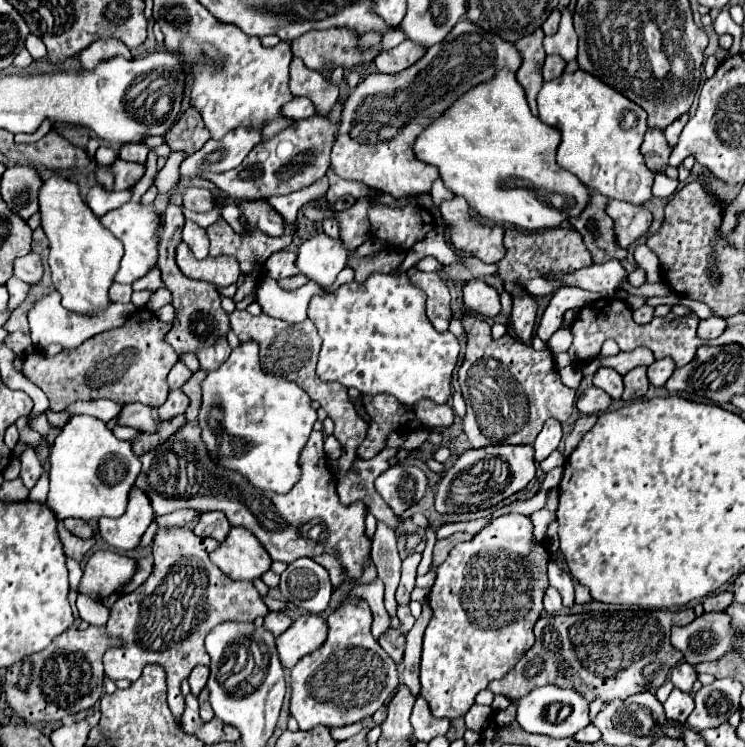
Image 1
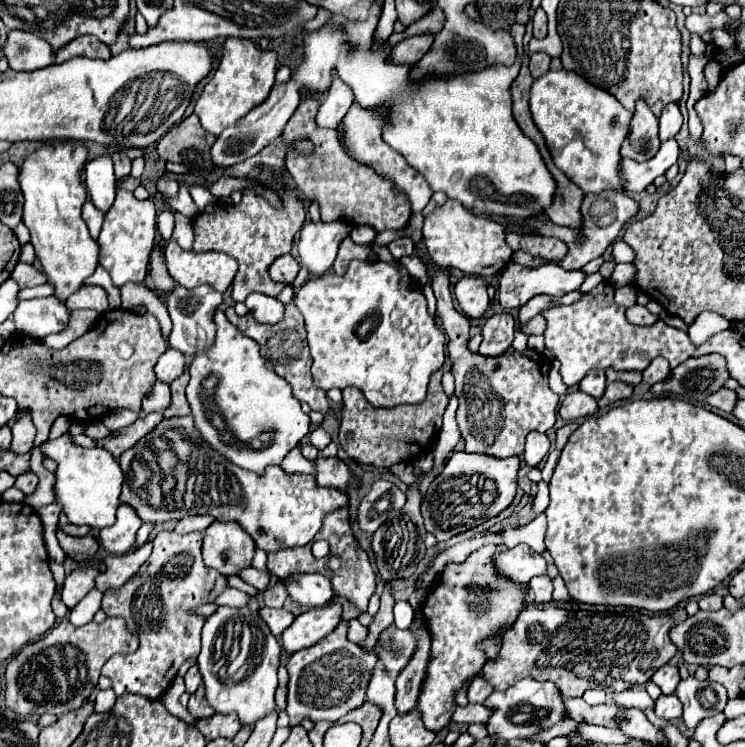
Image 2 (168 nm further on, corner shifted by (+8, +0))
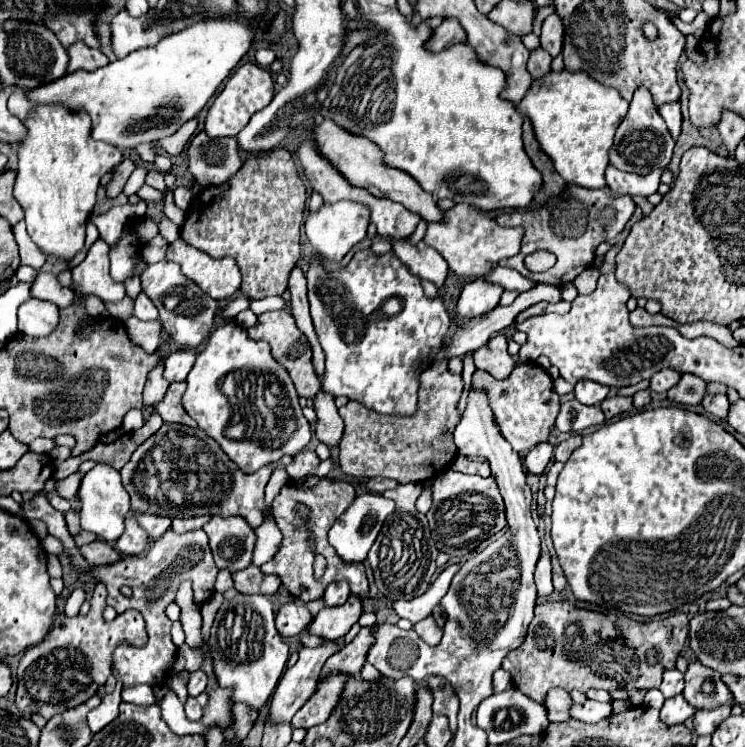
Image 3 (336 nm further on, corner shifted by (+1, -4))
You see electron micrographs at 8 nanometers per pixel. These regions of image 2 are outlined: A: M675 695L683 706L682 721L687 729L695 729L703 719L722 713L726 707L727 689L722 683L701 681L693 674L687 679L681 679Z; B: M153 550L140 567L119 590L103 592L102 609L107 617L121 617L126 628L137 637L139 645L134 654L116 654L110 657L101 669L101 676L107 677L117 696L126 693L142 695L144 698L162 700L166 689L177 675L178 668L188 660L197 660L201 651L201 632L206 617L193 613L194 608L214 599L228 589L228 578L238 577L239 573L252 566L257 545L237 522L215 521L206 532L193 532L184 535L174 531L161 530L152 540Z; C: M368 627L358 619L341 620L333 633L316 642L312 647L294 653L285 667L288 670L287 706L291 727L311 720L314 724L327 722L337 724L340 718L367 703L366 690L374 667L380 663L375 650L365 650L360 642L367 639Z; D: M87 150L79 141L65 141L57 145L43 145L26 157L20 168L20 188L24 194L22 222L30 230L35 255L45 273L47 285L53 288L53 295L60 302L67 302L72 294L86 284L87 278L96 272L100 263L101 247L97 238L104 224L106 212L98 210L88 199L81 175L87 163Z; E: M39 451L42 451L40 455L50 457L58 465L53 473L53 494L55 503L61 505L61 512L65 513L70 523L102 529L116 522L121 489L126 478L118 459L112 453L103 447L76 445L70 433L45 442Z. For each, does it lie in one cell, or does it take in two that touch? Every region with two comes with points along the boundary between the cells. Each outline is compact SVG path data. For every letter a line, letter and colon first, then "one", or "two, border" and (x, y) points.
A: one
B: two, border (203, 532), (200, 548), (202, 561), (208, 567), (226, 576)
C: two, border (349, 621), (346, 636), (352, 641), (359, 643)
D: two, border (87, 198), (82, 203), (80, 209), (81, 216), (89, 232), (96, 238)
E: one

